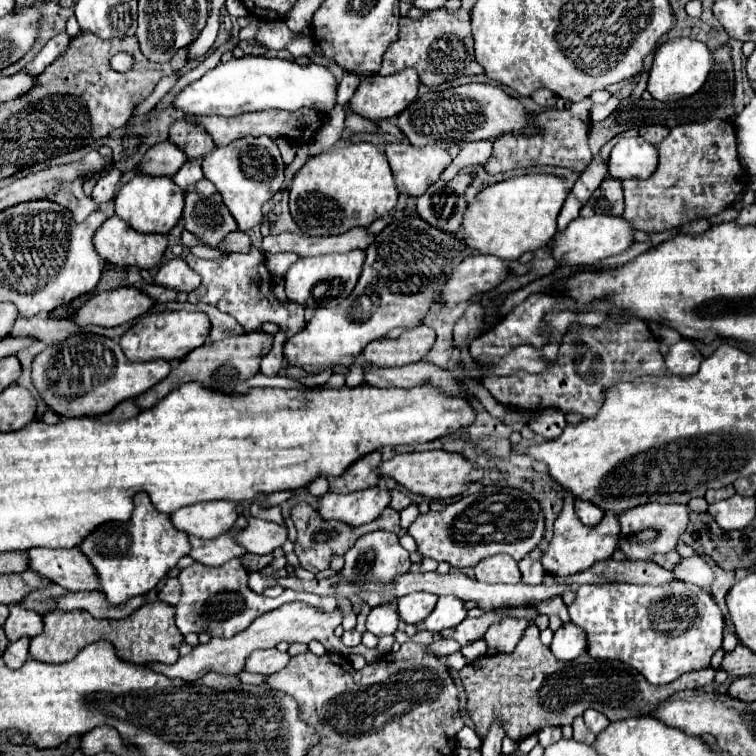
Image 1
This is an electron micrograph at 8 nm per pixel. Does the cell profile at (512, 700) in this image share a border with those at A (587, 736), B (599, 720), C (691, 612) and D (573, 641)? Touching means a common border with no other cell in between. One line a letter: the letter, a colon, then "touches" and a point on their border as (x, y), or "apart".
A: touches (575, 718)
B: touches (598, 711)
C: touches (641, 673)
D: touches (564, 660)

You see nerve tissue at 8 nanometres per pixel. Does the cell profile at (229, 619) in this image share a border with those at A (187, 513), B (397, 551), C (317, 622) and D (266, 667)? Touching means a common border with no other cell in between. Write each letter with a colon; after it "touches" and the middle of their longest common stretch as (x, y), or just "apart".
A: apart
B: touches (308, 592)
C: touches (274, 610)
D: apart

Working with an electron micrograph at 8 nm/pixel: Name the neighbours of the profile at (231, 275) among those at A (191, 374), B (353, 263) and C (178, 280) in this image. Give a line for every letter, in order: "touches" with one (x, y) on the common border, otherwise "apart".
A: touches (252, 332)
B: touches (296, 303)
C: touches (193, 270)

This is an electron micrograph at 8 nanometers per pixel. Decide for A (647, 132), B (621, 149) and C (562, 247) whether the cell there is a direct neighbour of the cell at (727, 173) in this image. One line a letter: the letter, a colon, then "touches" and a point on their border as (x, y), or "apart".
A: touches (665, 137)
B: touches (650, 174)
C: touches (629, 221)

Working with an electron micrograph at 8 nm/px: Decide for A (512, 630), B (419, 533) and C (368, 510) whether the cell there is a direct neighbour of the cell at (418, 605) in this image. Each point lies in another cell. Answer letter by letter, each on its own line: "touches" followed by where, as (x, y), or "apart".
A: apart
B: apart
C: apart

